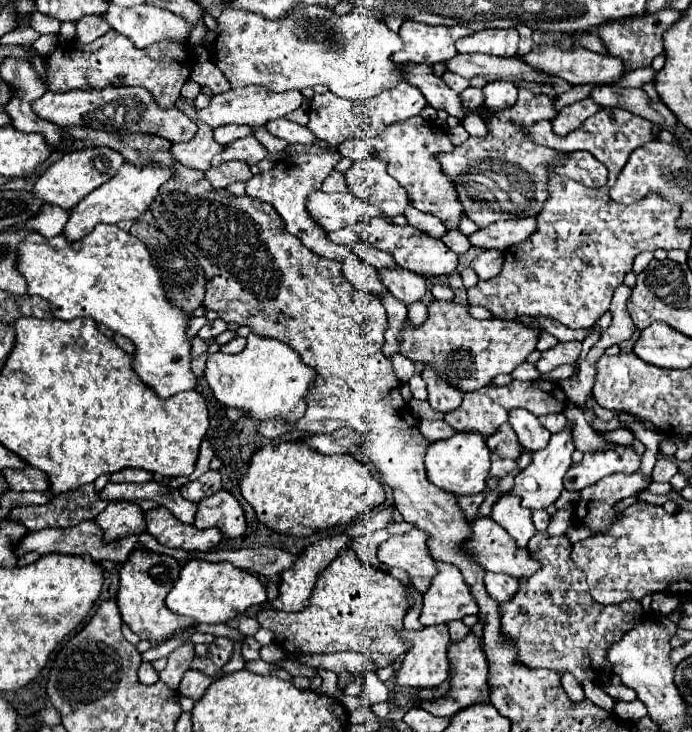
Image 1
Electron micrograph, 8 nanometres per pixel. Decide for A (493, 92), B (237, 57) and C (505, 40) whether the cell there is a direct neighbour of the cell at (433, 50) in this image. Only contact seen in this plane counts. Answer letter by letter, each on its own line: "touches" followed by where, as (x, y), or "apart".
A: apart
B: touches (398, 50)
C: touches (462, 38)

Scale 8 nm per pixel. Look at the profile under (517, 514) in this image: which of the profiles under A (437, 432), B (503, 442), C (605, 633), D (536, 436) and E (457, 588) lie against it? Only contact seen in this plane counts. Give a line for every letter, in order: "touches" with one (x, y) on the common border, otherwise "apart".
A: apart
B: apart
C: touches (530, 538)
D: apart
E: apart

